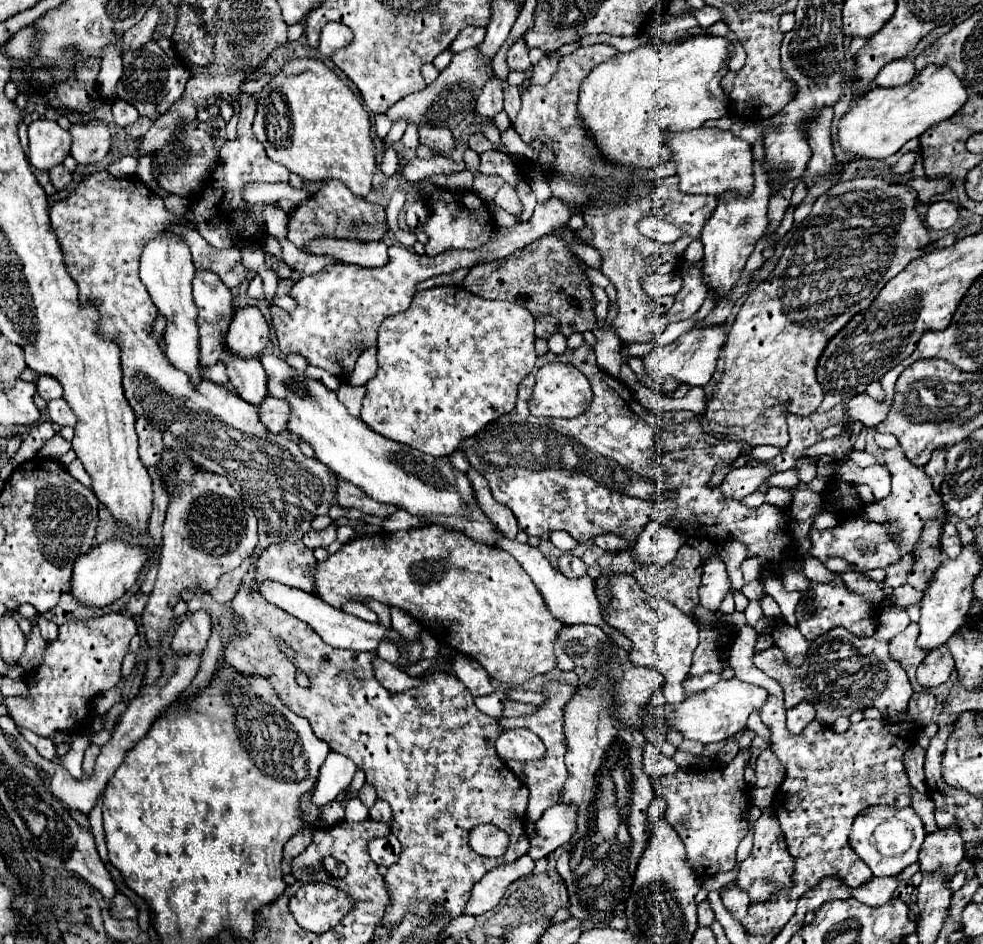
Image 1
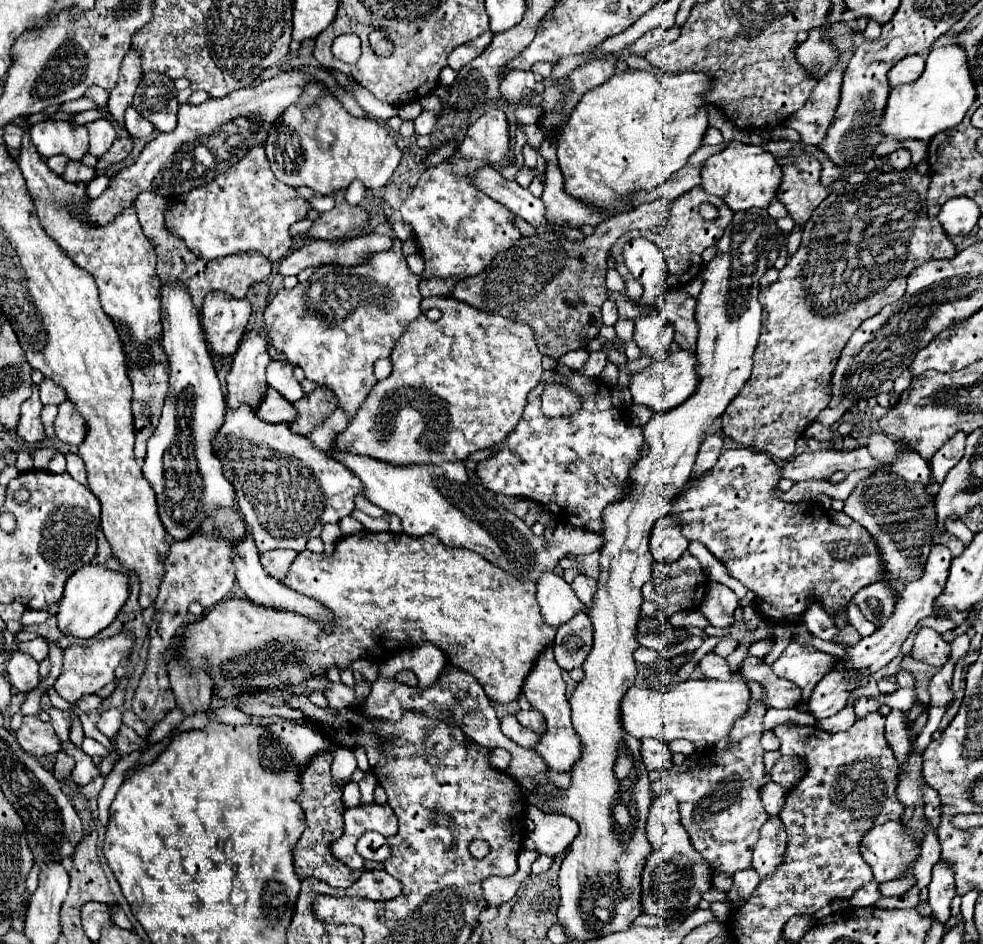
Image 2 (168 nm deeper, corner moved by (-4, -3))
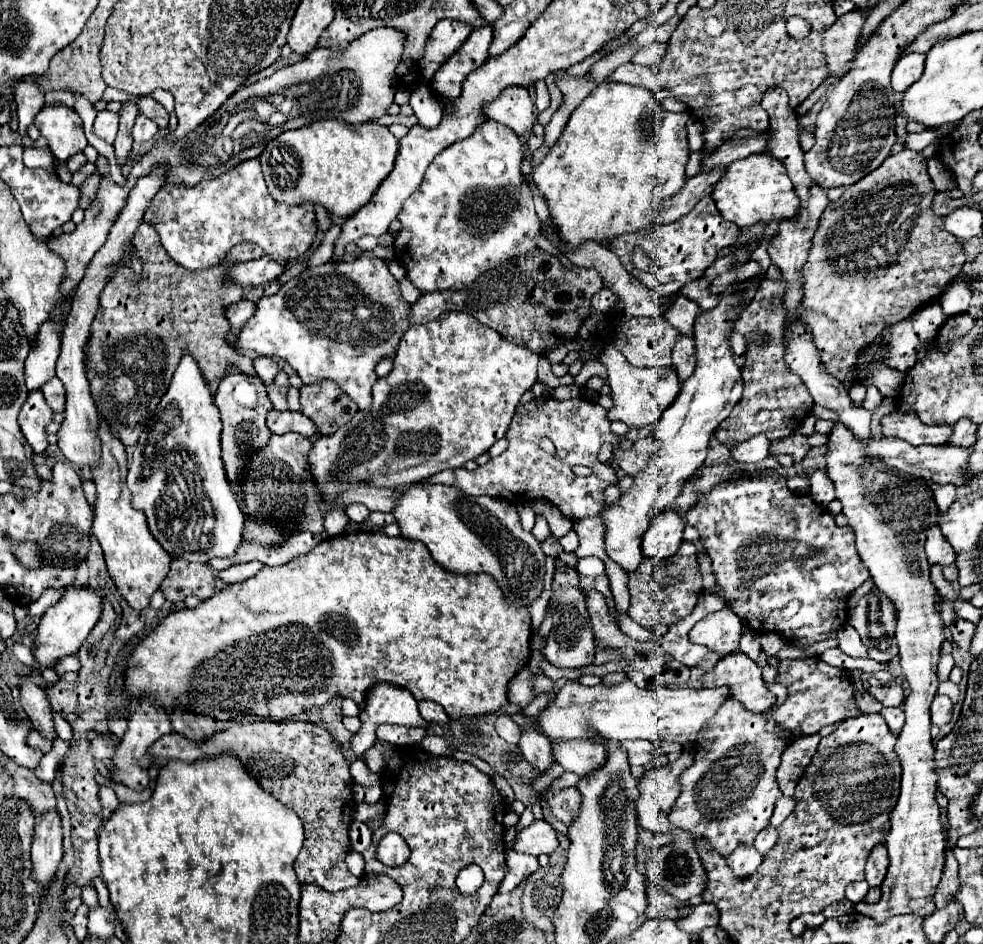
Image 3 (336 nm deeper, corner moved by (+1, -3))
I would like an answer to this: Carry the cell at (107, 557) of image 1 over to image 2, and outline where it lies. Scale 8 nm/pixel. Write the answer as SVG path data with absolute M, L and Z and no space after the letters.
M85 564L65 584L65 594L57 604L57 624L61 632L89 640L103 628L107 628L129 598L129 576L109 570L101 564Z

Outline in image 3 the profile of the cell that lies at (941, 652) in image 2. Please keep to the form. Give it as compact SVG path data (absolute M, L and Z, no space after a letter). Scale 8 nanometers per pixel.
M942 654L940 662L938 662L938 678L940 678L942 682L948 680L952 666L954 666L954 658L952 658L952 654Z

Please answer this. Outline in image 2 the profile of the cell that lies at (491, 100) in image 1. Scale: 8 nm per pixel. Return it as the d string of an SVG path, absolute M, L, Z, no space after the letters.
M493 106L469 126L455 158L441 166L427 168L421 174L399 210L403 220L413 226L415 238L421 246L425 258L423 278L475 276L491 264L497 252L507 250L517 238L521 238L521 232L511 222L511 212L499 202L489 202L489 198L469 182L477 168L507 162L507 156L507 118L501 108Z

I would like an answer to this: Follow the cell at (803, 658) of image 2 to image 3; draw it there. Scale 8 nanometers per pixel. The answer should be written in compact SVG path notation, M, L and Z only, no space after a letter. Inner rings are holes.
M806 658L782 660L777 671L776 682L788 688L788 698L780 706L774 706L764 714L752 714L746 712L744 706L738 704L734 698L728 698L724 706L720 706L720 710L702 726L694 764L682 774L682 792L668 814L668 820L676 828L682 828L690 834L702 834L724 858L728 858L728 854L732 854L732 850L736 850L736 846L740 844L754 844L756 834L770 824L774 806L782 796L780 788L776 786L776 766L780 766L780 754L784 752L784 746L788 746L788 742L794 742L800 736L816 734L824 726L860 716L860 710L854 702L854 686L844 668L828 666L820 658ZM776 728L786 730L788 740L780 738L776 734Z

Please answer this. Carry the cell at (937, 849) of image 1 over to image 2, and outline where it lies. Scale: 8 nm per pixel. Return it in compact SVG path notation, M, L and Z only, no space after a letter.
M943 858L933 866L933 880L929 884L929 904L933 908L933 916L939 922L947 922L951 916L951 898L957 894L953 886L953 868Z

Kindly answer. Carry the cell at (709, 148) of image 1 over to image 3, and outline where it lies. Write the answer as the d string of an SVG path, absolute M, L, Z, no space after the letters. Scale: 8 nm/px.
M754 154L732 162L724 178L714 186L712 198L718 212L740 228L754 226L756 222L768 224L772 220L796 220L800 208L800 198L796 196L794 184L786 174L784 164L776 158L770 158L770 154Z

